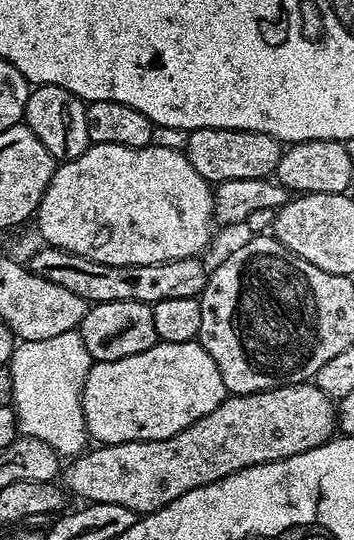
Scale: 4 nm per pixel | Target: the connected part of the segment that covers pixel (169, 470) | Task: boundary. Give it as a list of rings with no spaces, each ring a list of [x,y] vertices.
[[[313,381],[288,383],[259,393],[229,395],[215,409],[211,409],[207,417],[199,417],[199,421],[187,425],[187,429],[175,433],[175,437],[106,443],[94,446],[94,451],[89,449],[70,458],[63,467],[63,487],[70,496],[78,495],[81,501],[123,505],[123,509],[131,509],[138,517],[150,515],[153,511],[163,509],[163,505],[183,497],[183,493],[191,489],[211,485],[251,465],[274,463],[295,457],[295,453],[307,453],[307,449],[328,443],[337,430],[337,407],[334,400],[329,399],[327,393],[323,393],[323,389],[319,389]]]

